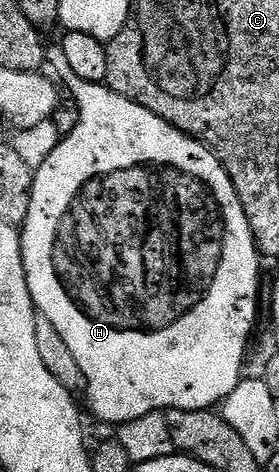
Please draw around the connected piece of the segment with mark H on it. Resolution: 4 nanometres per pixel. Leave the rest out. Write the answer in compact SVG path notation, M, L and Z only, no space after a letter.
M79 82L75 86L74 91L72 91L72 97L76 101L76 105L80 105L80 125L76 125L76 129L72 129L72 133L61 136L56 149L52 149L52 153L48 153L48 161L44 161L44 165L40 165L34 171L34 184L30 194L28 217L26 222L21 224L20 227L24 269L28 277L28 289L32 293L32 301L35 308L39 316L47 318L48 321L52 321L52 325L56 325L56 333L60 333L60 337L64 337L64 342L68 345L68 350L72 353L72 357L76 357L76 365L80 365L80 373L85 383L84 396L86 395L87 401L90 402L91 413L100 422L121 425L128 421L136 421L136 417L144 417L144 413L156 413L157 411L165 413L172 409L208 411L217 408L219 404L230 396L232 389L236 389L236 385L241 383L244 378L242 366L246 363L246 350L250 347L250 334L253 333L254 322L258 319L258 259L260 260L260 252L254 244L254 234L248 225L248 217L244 213L240 197L236 193L236 189L232 185L224 165L220 165L220 161L203 143L196 141L191 135L184 134L180 129L168 125L168 121L156 117L156 113L148 113L148 109L144 109L140 105L136 105L136 101L116 93L111 87L106 86L105 82Z

